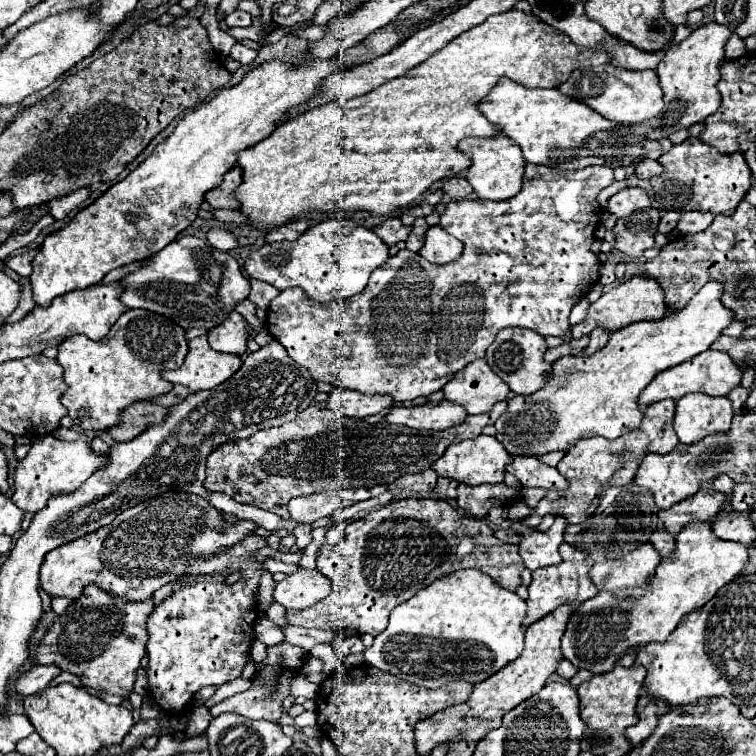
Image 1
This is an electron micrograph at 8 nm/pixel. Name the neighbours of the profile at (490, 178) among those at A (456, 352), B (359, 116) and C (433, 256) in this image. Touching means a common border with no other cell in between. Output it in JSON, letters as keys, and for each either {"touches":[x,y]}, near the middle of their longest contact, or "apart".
{"A":{"touches":[509,197]},"B":{"touches":[467,155]},"C":"apart"}

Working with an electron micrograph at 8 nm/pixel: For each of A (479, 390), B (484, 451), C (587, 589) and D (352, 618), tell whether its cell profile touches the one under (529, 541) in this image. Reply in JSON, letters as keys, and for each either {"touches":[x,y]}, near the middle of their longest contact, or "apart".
{"A":"apart","B":"apart","C":{"touches":[554,564]},"D":{"touches":[520,556]}}

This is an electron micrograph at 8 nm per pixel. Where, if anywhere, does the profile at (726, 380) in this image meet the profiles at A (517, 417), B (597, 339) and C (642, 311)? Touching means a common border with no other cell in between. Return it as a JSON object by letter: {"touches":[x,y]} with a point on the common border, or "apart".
{"A":{"touches":[663,371]},"B":"apart","C":"apart"}

